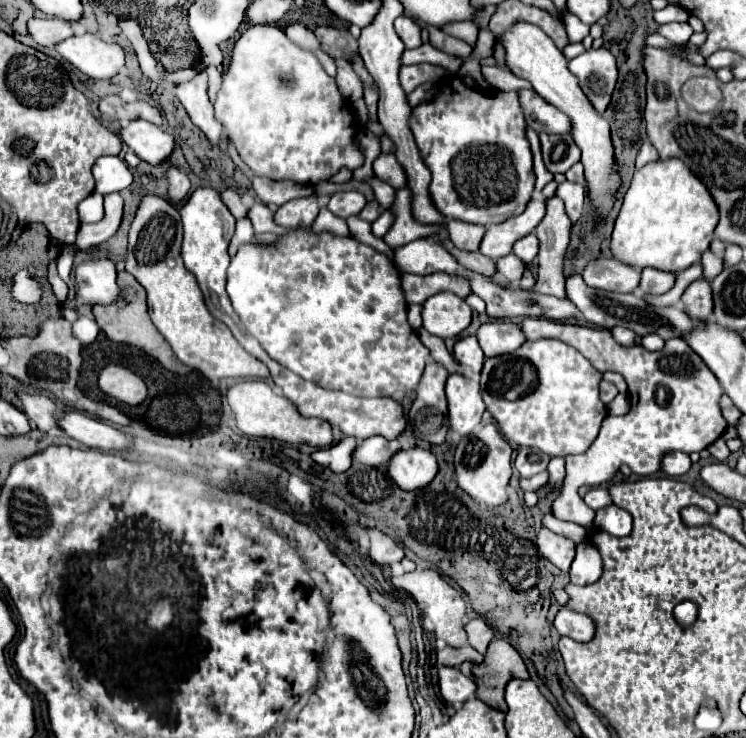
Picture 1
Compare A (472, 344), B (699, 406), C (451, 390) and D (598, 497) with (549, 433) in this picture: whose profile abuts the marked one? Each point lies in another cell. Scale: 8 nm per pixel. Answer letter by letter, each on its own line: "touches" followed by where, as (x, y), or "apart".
A: touches (482, 366)
B: touches (570, 346)
C: touches (481, 397)
D: apart

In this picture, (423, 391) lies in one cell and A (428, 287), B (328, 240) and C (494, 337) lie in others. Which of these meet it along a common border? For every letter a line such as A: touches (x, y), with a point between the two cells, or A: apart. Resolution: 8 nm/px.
A: apart
B: touches (421, 376)
C: apart

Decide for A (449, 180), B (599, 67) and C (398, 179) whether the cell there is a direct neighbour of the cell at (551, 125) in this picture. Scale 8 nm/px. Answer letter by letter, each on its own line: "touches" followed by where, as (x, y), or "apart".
A: touches (521, 108)
B: apart
C: apart

